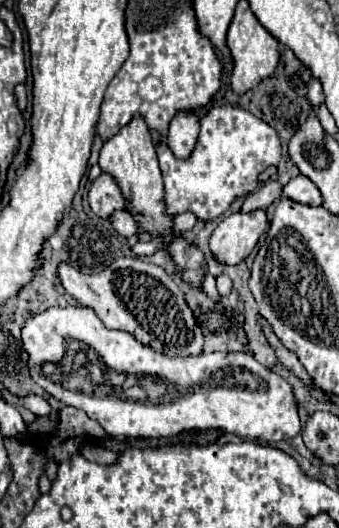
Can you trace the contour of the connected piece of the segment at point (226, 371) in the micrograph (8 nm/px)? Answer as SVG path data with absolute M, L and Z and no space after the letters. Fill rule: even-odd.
M78 304L66 308L56 306L30 316L22 326L22 348L28 354L28 372L32 380L58 402L84 410L106 430L108 436L168 438L180 434L182 430L218 428L242 438L248 436L266 442L280 442L300 432L300 418L292 388L284 378L264 368L248 352L210 352L186 358L170 358L166 354L158 354L158 350L150 346L142 346L142 342L138 342L130 332L108 330L94 314L94 310ZM66 340L80 340L84 344L90 344L100 356L106 370L134 376L152 374L162 378L172 388L170 402L150 404L114 396L98 398L84 392L72 392L60 384L54 384L36 368L40 368L42 362L58 364L64 358ZM212 380L216 380L216 386L210 386Z

